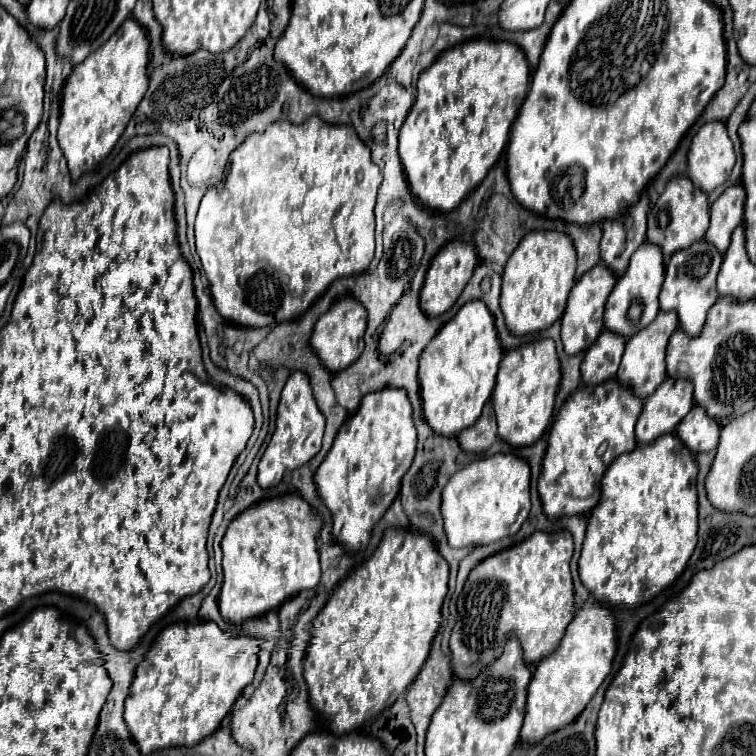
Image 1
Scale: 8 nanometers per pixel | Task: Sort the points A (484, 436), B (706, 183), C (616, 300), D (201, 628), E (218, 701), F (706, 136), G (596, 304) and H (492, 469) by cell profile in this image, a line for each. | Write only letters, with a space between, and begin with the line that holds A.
A
B F
C
D E
G
H

